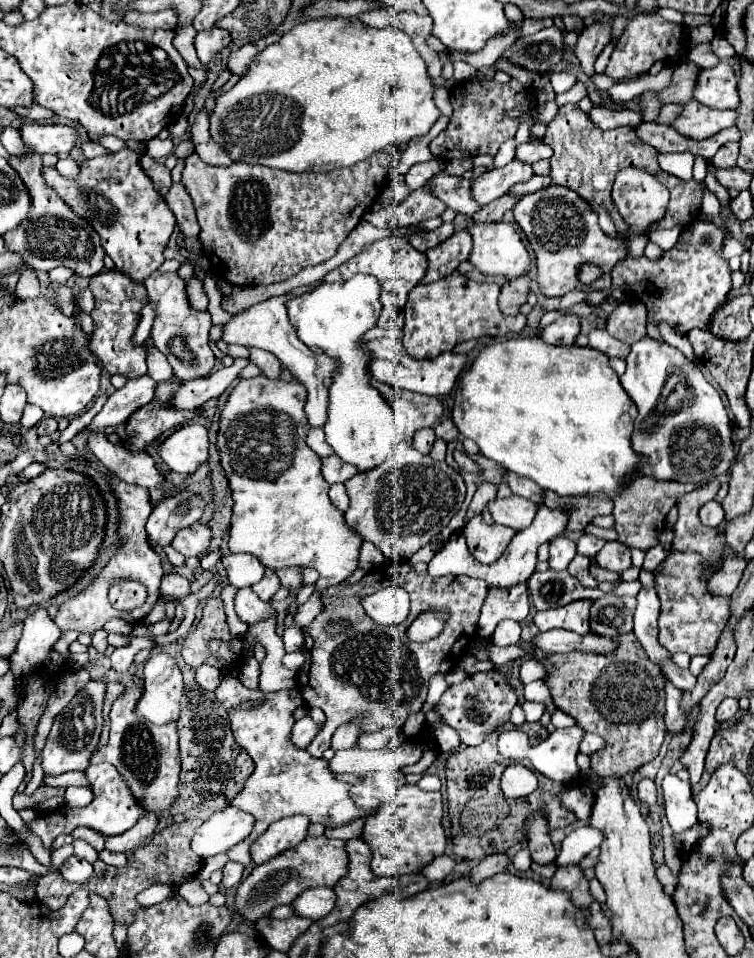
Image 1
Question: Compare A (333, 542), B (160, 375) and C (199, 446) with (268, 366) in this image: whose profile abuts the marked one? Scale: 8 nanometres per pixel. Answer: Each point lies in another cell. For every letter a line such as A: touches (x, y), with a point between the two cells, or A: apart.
A: touches (270, 377)
B: apart
C: apart

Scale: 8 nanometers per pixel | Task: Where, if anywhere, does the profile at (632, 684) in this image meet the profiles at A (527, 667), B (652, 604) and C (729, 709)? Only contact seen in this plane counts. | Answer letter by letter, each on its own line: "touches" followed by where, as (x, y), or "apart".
A: touches (543, 668)
B: touches (644, 651)
C: apart

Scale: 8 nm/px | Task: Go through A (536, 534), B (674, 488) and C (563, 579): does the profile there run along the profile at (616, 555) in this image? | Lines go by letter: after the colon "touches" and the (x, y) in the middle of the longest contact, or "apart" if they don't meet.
A: apart
B: touches (624, 542)
C: apart

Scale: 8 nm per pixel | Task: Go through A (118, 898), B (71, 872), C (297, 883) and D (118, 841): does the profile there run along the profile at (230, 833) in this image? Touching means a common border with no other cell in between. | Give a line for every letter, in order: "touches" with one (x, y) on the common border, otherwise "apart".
A: touches (190, 844)
B: apart
C: apart
D: apart

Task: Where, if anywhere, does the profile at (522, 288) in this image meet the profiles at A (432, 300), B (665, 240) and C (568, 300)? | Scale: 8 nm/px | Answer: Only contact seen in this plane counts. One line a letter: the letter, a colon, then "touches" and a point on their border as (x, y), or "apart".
A: touches (500, 308)
B: apart
C: apart

